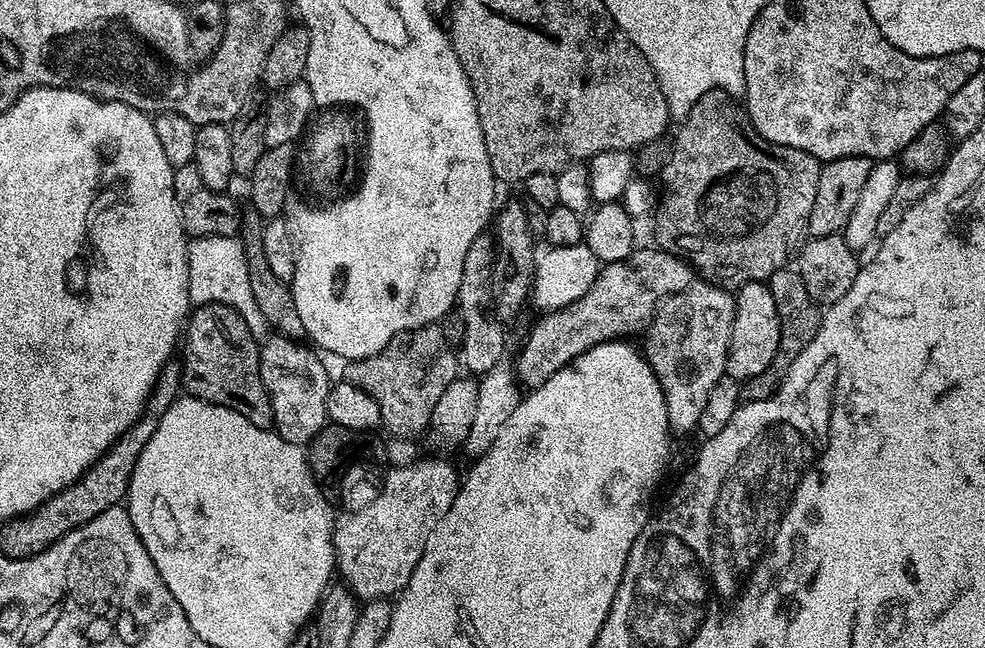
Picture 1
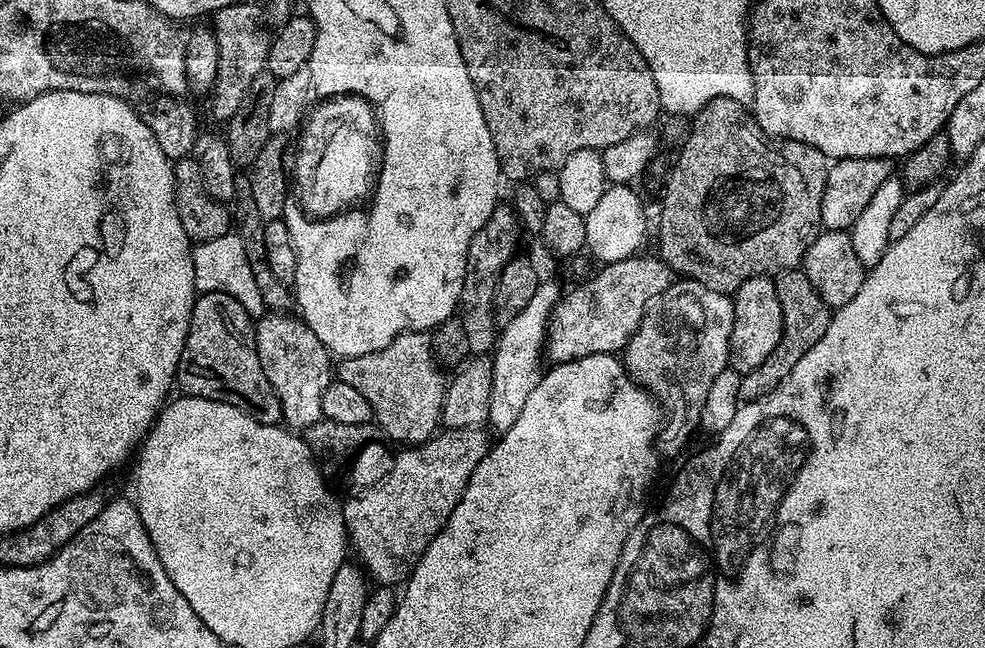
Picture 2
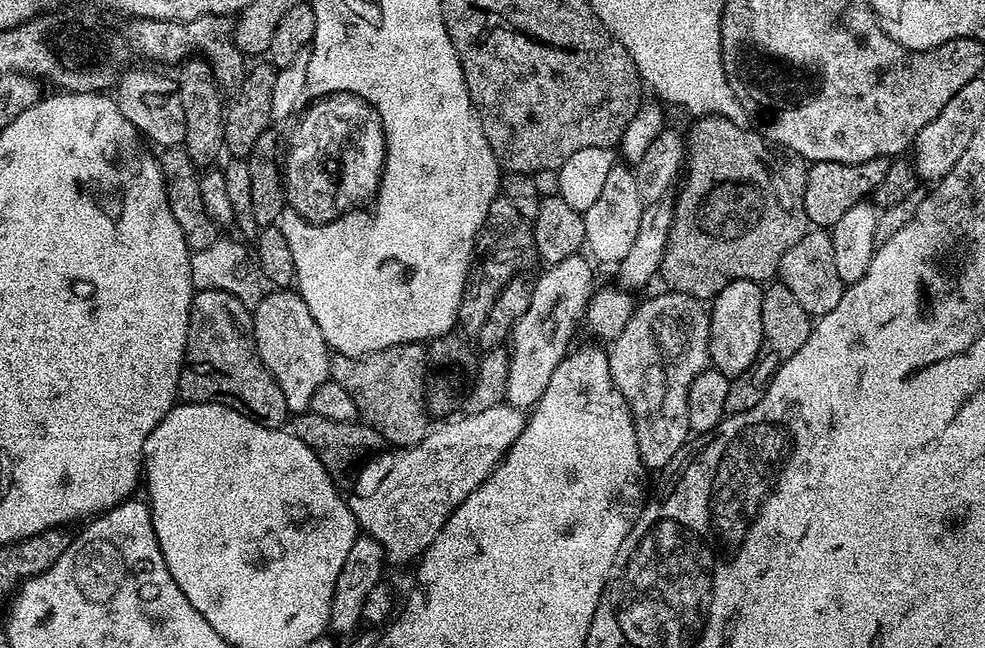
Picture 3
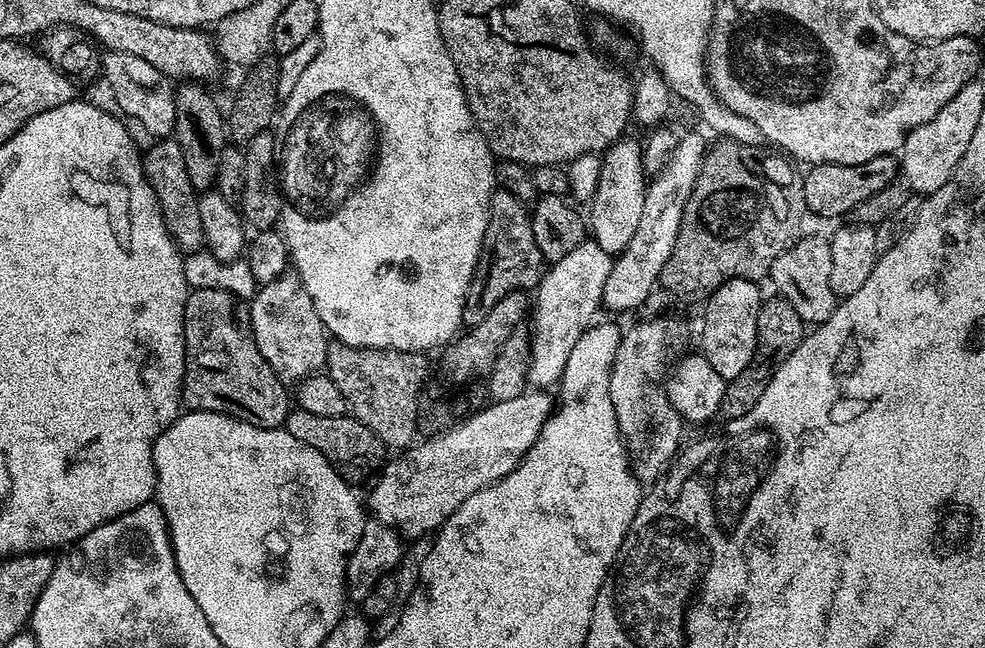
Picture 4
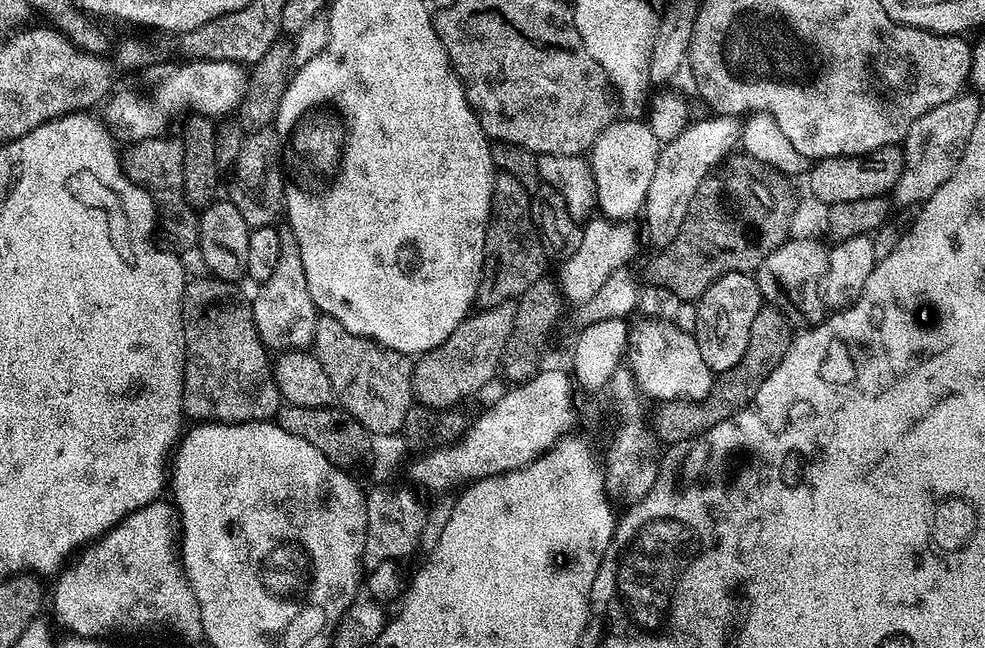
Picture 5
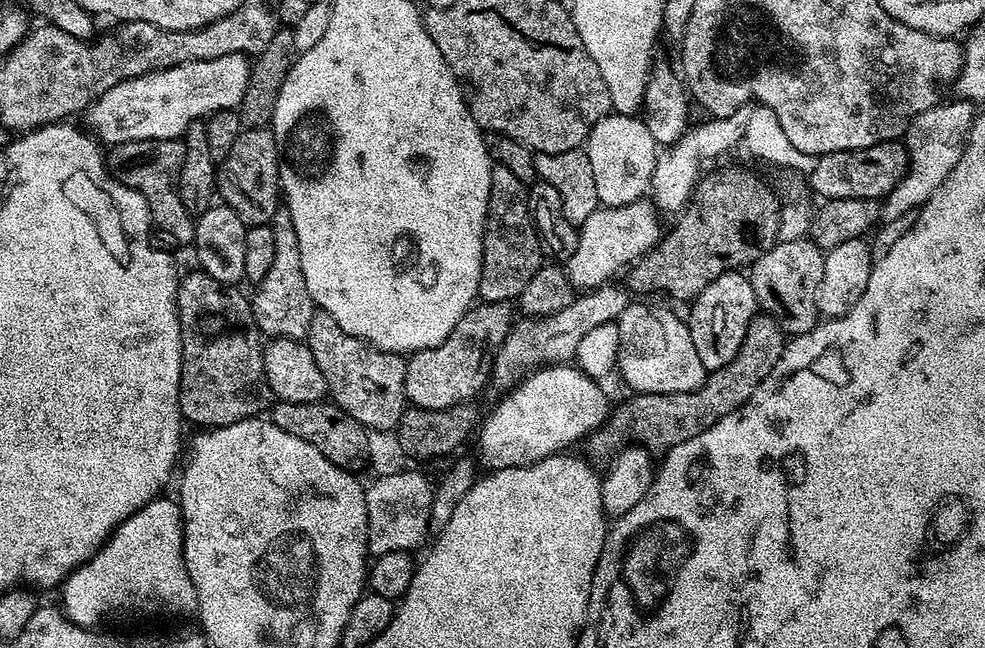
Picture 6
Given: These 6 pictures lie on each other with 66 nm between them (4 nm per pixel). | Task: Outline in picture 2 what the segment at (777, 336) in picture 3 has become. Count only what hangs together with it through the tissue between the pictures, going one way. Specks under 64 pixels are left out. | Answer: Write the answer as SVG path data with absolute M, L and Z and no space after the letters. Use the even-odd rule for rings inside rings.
M785 270L775 277L774 285L778 296L778 306L781 310L782 332L780 334L780 345L769 354L766 362L754 370L743 373L738 386L738 398L744 404L755 400L761 400L769 392L779 388L782 381L788 377L790 370L810 350L816 337L822 331L822 319L820 320L821 305L815 295L810 291L808 281L796 270Z

